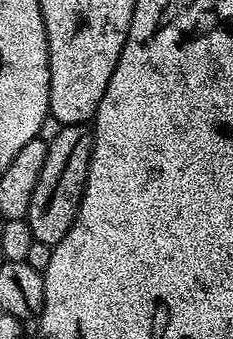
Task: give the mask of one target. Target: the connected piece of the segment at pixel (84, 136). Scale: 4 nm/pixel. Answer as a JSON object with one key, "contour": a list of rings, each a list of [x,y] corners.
{"contour":[[[68,123],[58,128],[55,136],[50,136],[45,166],[41,177],[37,177],[37,189],[33,189],[33,201],[29,201],[26,221],[33,229],[36,243],[57,244],[73,225],[83,200],[83,190],[87,184],[87,174],[93,153],[95,136],[90,126],[82,123]]]}

